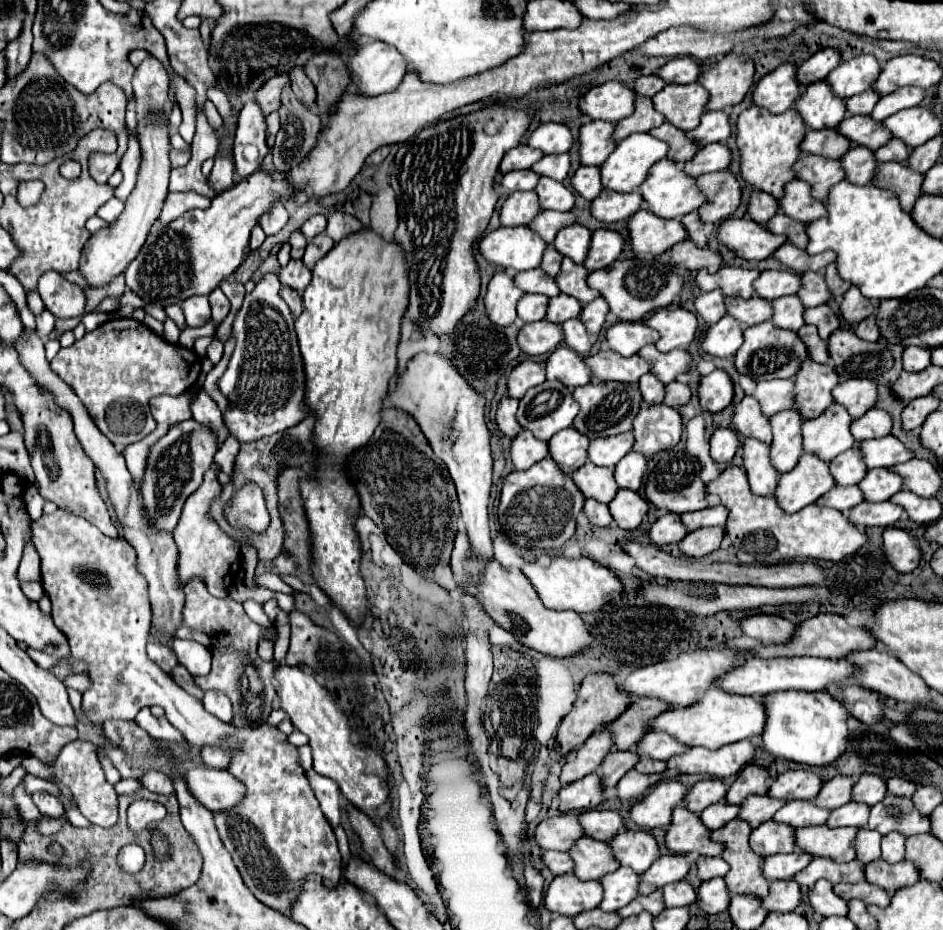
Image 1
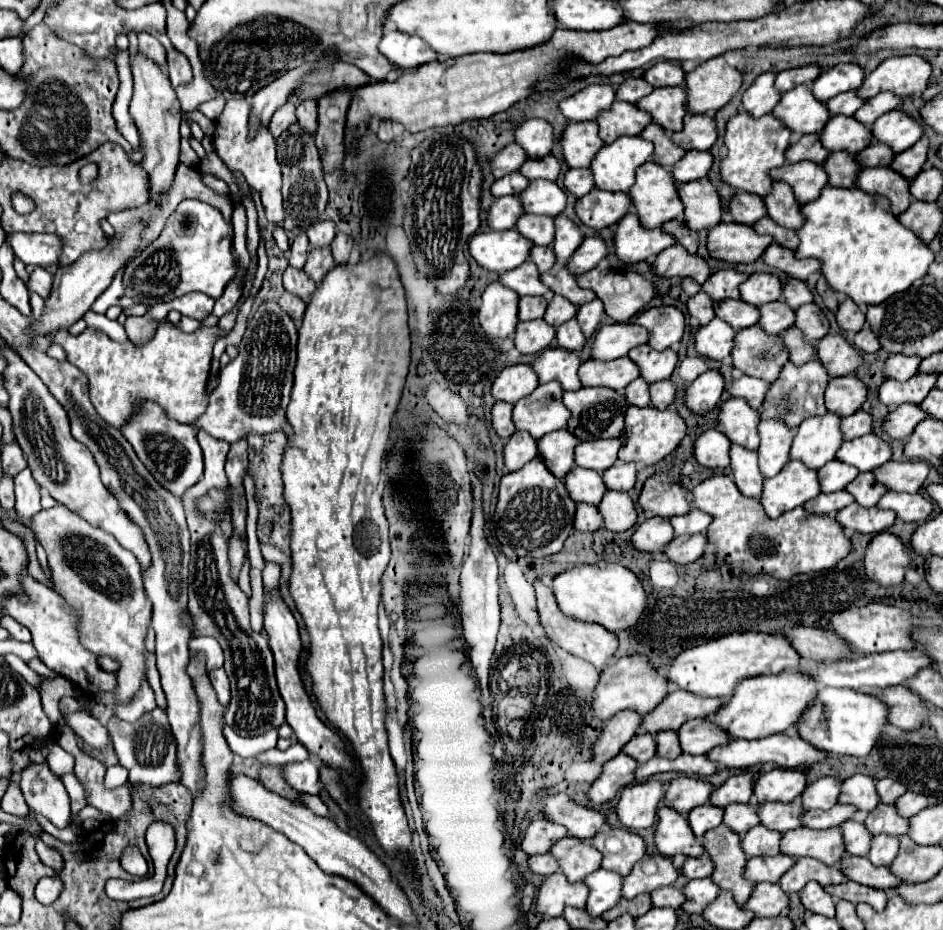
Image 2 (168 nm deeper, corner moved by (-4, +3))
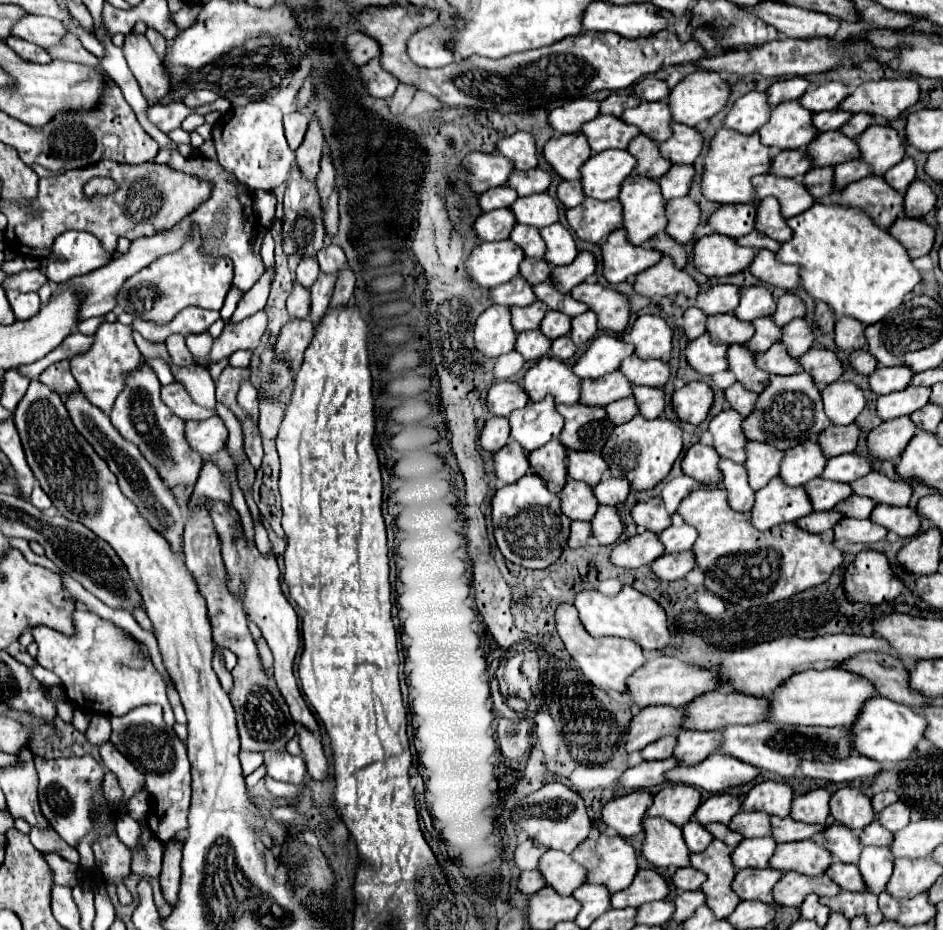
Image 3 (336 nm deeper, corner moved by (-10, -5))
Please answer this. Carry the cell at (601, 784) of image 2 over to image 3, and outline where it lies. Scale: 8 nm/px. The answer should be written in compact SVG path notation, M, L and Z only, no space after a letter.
M673 756L667 760L661 760L661 762L643 762L639 766L625 770L619 782L623 788L633 788L633 790L665 784L665 782L669 782L665 772L675 768L677 764L679 764L679 760L675 760Z

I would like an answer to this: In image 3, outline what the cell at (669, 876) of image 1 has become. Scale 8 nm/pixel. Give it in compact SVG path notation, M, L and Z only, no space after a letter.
M639 870L629 888L619 890L611 896L611 904L613 908L627 908L627 906L639 908L645 902L665 900L667 896L669 896L669 884L659 872Z

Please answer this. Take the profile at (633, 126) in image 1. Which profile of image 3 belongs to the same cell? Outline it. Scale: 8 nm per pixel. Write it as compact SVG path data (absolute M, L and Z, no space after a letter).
M597 116L595 120L583 124L579 130L589 142L589 148L593 152L609 150L609 148L627 148L629 140L639 134L639 130L631 124L625 124L617 116Z

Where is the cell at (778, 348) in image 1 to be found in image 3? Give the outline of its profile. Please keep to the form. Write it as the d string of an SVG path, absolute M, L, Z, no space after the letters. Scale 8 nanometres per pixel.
M741 344L729 346L727 362L729 362L729 370L735 374L737 382L741 382L751 392L757 392L757 394L763 392L763 388L769 382L769 374L755 366L755 356L751 352L747 352L745 346L741 346Z

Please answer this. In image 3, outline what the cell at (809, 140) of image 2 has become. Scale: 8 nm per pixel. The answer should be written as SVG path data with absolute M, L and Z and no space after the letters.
M781 150L771 158L771 172L773 176L795 178L799 180L811 168L811 160L803 150Z

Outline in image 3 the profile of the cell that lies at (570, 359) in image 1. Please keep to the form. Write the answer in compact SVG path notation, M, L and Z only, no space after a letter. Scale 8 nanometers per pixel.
M543 356L525 372L521 386L531 402L539 402L551 394L555 404L577 404L581 378L577 378L565 362Z

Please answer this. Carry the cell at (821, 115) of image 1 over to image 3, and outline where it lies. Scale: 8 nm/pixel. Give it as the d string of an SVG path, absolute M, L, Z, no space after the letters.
M797 100L773 106L767 124L757 132L765 146L777 150L805 150L807 144L817 136L811 122L811 112L805 110Z

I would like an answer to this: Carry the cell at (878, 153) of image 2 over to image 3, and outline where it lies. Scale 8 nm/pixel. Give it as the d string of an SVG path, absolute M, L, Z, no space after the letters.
M851 160L835 166L835 190L845 188L851 182L857 182L871 174L871 168L863 160Z

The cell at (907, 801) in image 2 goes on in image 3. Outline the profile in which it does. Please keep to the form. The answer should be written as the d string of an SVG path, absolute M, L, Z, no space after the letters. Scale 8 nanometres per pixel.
M895 802L887 810L875 814L875 820L879 820L887 830L897 832L909 824L909 814L911 814L909 806L905 806L903 802Z

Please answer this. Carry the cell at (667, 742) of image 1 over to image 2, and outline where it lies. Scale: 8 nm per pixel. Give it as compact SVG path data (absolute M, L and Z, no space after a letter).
M697 718L697 720L689 720L687 724L683 724L677 732L679 736L679 744L681 750L685 754L705 754L711 748L725 744L729 740L729 736L725 736L725 732L721 732L717 726L713 726L709 720L705 718Z

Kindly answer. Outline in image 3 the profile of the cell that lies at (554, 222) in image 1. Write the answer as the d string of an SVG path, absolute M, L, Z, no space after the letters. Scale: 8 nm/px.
M517 224L509 236L519 248L523 248L523 254L529 258L543 258L545 254L545 242L537 228L529 228L523 224Z

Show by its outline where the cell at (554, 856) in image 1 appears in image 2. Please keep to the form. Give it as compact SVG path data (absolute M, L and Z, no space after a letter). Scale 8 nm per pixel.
M537 854L537 856L531 856L531 858L529 858L529 868L531 868L535 874L549 876L549 874L555 874L555 872L559 870L559 864L557 864L557 860L553 860L553 856L549 856L549 854Z

